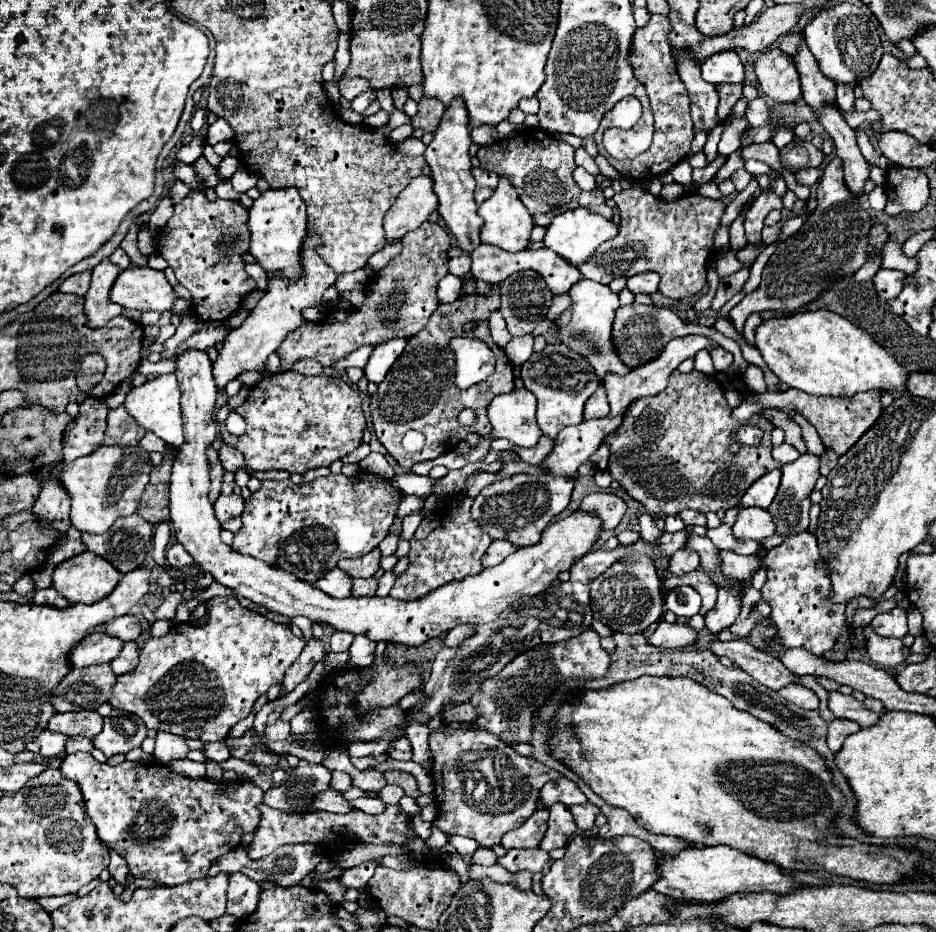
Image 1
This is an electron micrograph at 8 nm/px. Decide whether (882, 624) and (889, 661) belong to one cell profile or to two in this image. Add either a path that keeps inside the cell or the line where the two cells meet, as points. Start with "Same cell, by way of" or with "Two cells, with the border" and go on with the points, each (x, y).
Two cells, with the border (869, 625), (871, 626), (871, 629), (876, 634), (878, 634), (878, 636), (902, 639)

